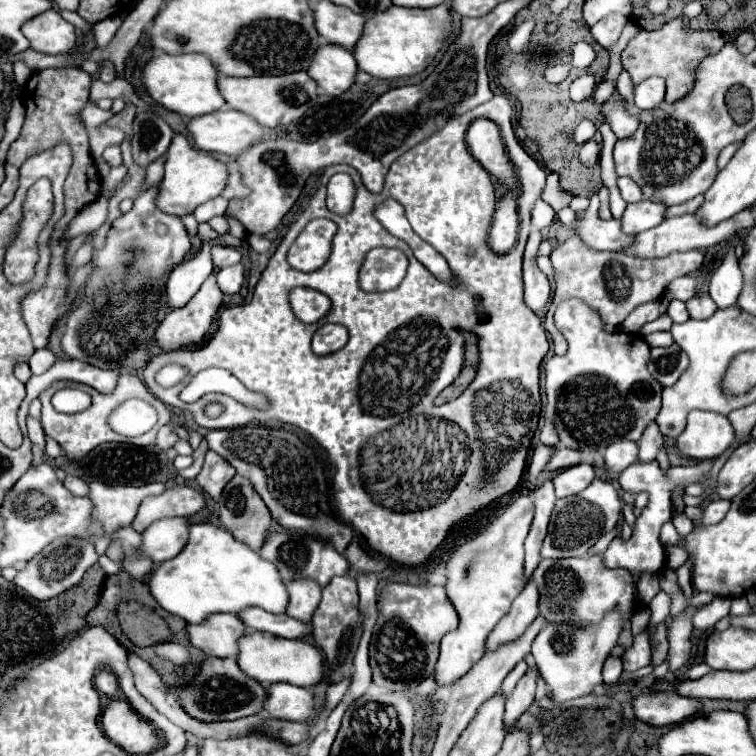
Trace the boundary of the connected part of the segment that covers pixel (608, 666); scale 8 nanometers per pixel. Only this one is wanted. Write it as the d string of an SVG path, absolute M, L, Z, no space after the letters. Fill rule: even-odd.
M608 657L604 663L602 677L605 683L614 683L623 672L621 657Z

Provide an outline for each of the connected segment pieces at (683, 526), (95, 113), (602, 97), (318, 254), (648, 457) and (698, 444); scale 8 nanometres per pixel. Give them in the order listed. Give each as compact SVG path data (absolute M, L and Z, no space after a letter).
M679 513L675 517L673 517L672 522L674 526L676 526L676 530L680 535L678 545L684 547L685 537L692 532L694 528L694 522L683 513Z
M89 102L89 104L83 108L83 112L79 114L79 118L83 120L83 124L85 124L87 128L97 128L97 126L101 126L103 122L107 122L111 116L113 116L111 110L105 112L105 110L97 108L93 102Z
M603 81L598 84L592 94L592 99L598 103L603 104L607 98L612 94L615 88L615 83L613 81Z
M311 220L289 250L289 264L301 272L313 272L321 268L331 254L335 230L337 226L331 220Z
M649 422L649 426L645 428L639 444L639 462L653 462L661 444L663 444L663 434L657 426L657 422Z
M693 410L687 418L687 428L677 438L677 448L683 456L711 460L721 456L733 442L735 430L727 416L717 412Z

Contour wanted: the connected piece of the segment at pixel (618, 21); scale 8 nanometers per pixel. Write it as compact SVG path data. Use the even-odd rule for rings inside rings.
M611 14L609 18L603 18L591 28L591 36L597 44L615 44L623 26L627 24L627 18L621 14Z

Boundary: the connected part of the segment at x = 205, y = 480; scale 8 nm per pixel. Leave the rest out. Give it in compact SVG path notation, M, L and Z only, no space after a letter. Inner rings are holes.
M209 450L205 454L205 464L201 474L195 478L195 482L201 486L201 490L205 490L213 500L217 500L225 488L225 484L235 476L235 468L225 462L225 458L221 458L217 452Z

